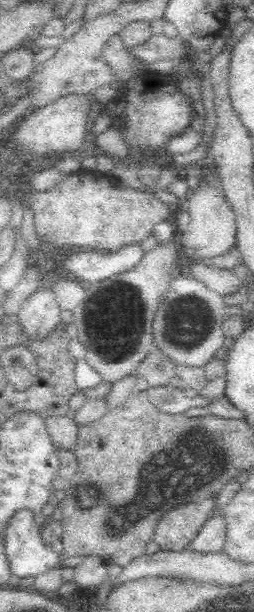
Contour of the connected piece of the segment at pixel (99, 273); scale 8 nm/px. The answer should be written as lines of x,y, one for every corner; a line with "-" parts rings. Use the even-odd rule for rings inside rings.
132,241
111,253
70,251
69,257
60,264
72,272
75,279
88,285
135,268
146,253
141,243

